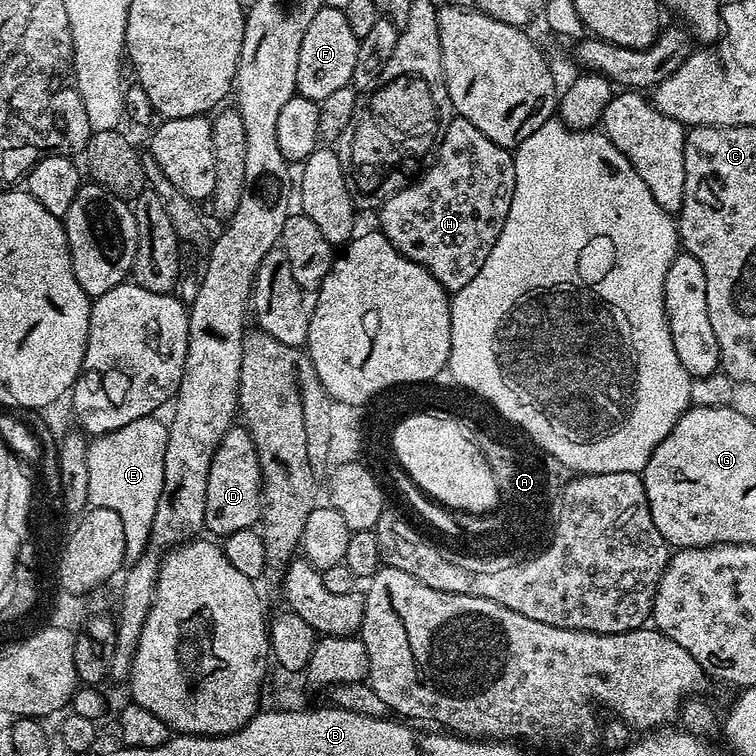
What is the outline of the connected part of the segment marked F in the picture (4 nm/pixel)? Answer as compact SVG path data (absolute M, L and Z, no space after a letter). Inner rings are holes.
M322 7L318 14L314 14L314 19L310 21L310 26L306 26L306 34L302 37L302 50L298 50L298 82L296 91L307 100L321 101L330 98L334 90L342 90L349 87L354 74L354 62L358 58L359 39L356 39L353 31L350 30L349 23L346 22L346 14L342 8Z

